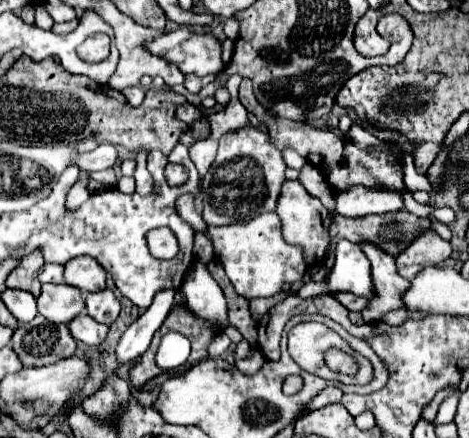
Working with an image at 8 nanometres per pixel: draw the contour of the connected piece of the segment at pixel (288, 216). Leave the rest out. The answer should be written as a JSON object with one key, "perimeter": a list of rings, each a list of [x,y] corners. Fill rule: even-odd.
{"perimeter":[[[286,181],[282,185],[282,193],[278,197],[276,213],[278,213],[280,221],[282,221],[284,239],[290,245],[300,245],[302,247],[306,265],[316,265],[318,261],[324,261],[326,249],[330,245],[330,235],[328,235],[328,227],[330,227],[330,217],[328,215],[330,213],[320,203],[320,199],[312,197],[298,181]],[[326,221],[328,221],[328,227],[326,227]]]}

